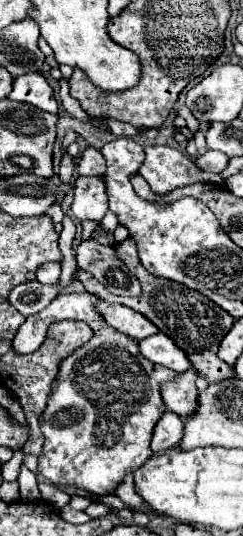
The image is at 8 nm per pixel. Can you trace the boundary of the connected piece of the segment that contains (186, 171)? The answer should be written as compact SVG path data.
M170 146L146 148L146 160L140 166L140 176L156 194L168 194L174 188L190 186L194 182L224 184L220 174L206 174L198 170L188 156Z

